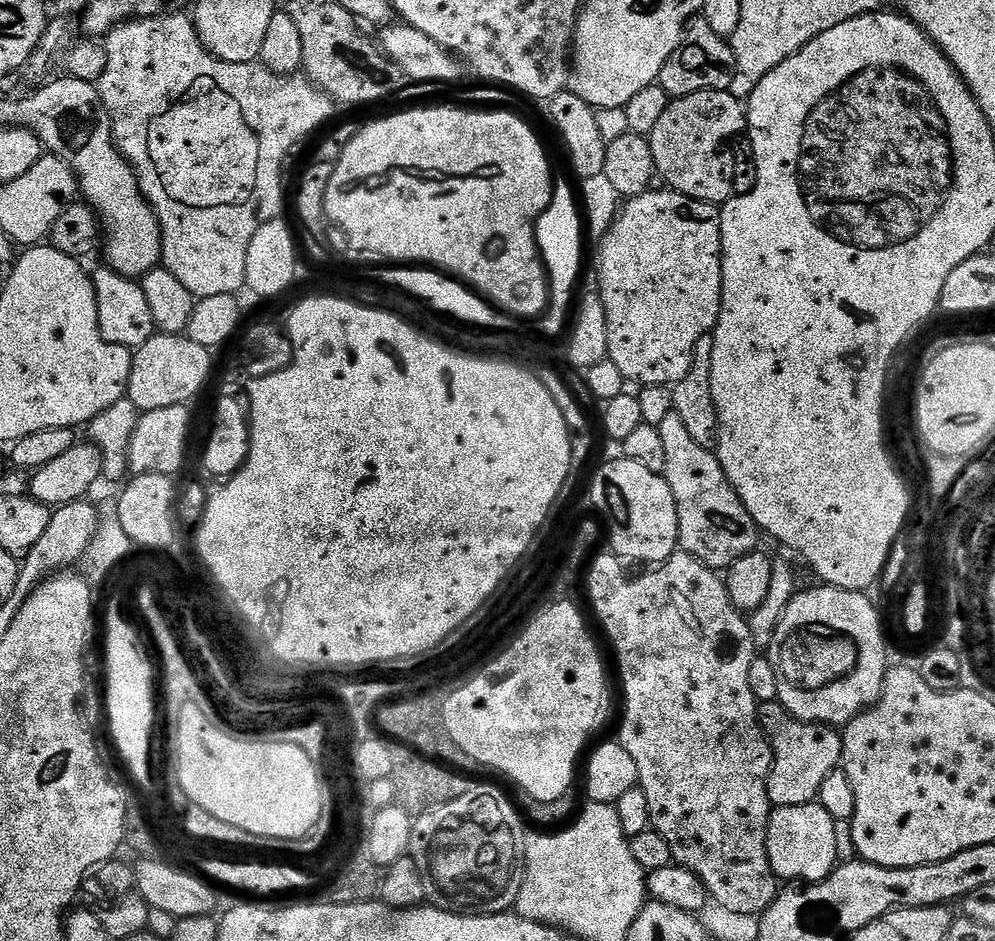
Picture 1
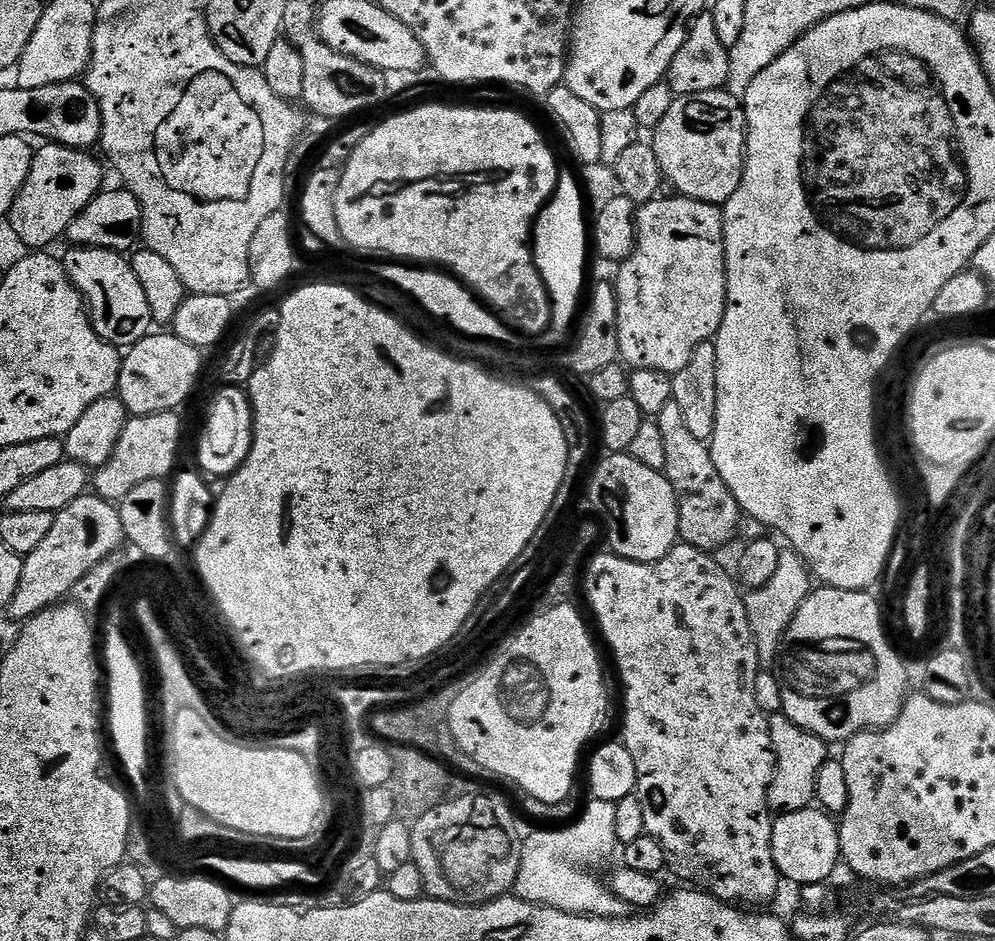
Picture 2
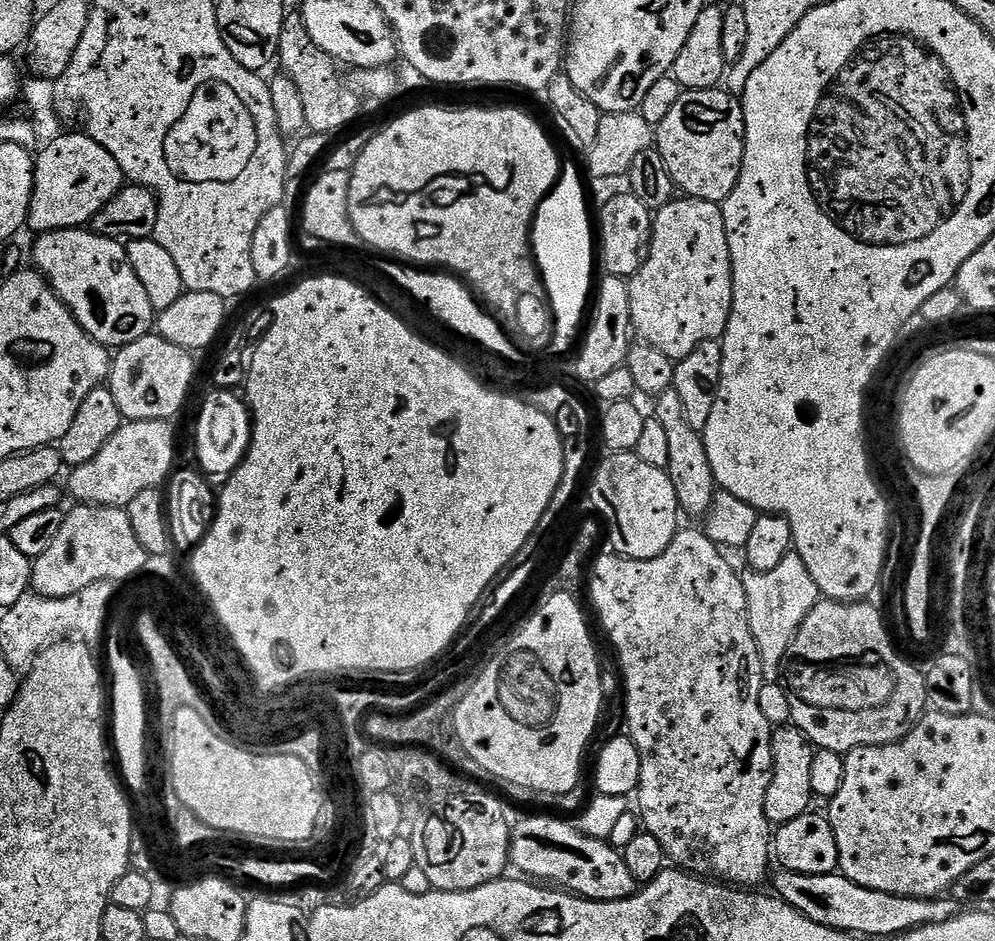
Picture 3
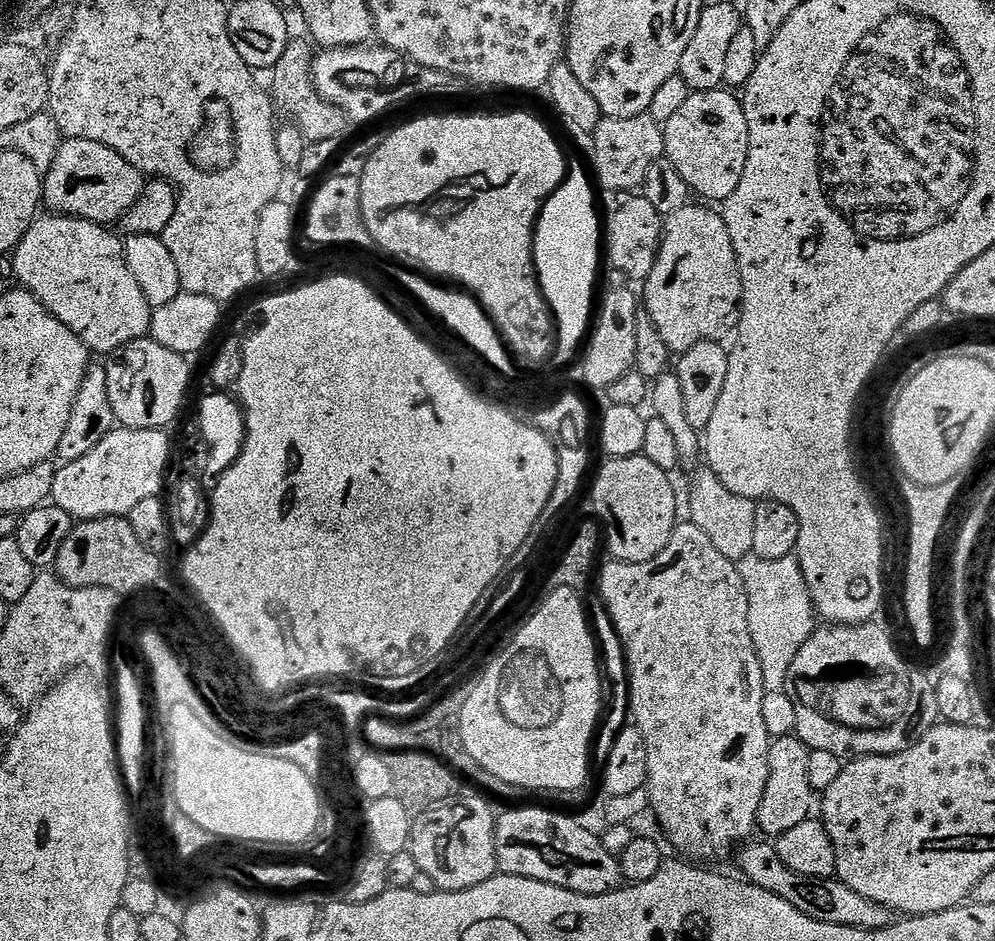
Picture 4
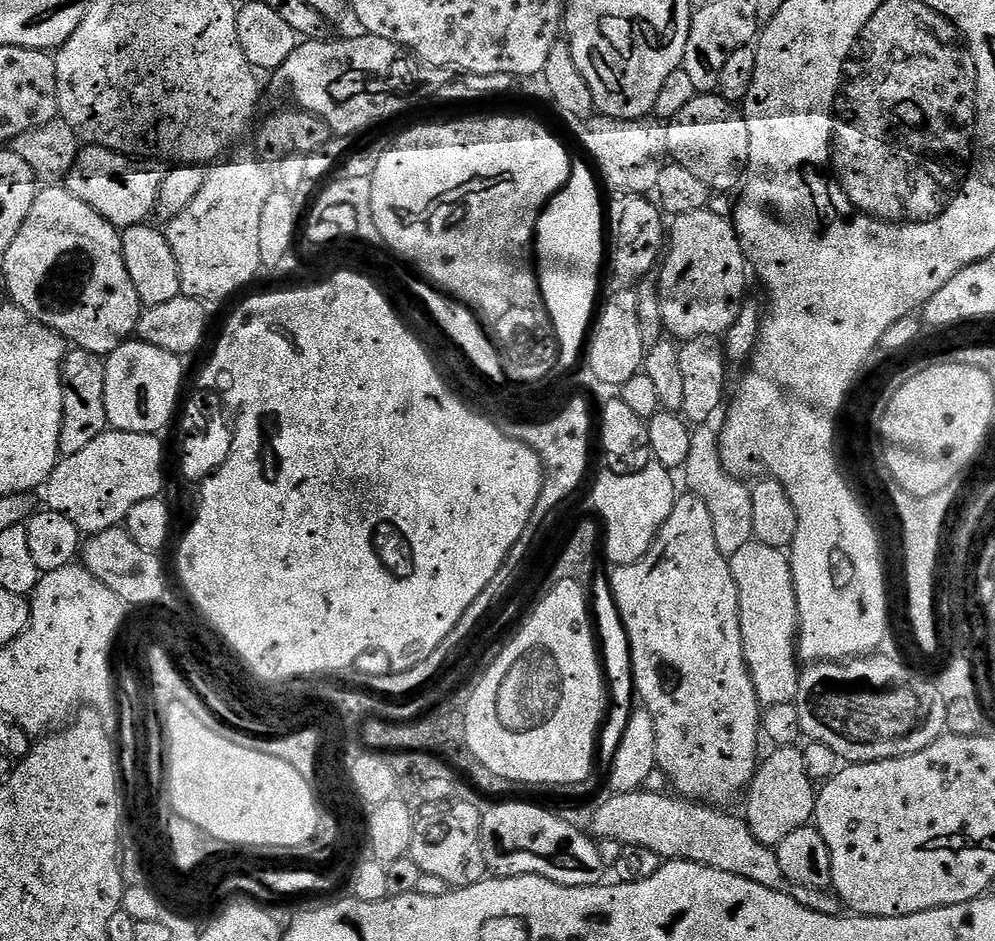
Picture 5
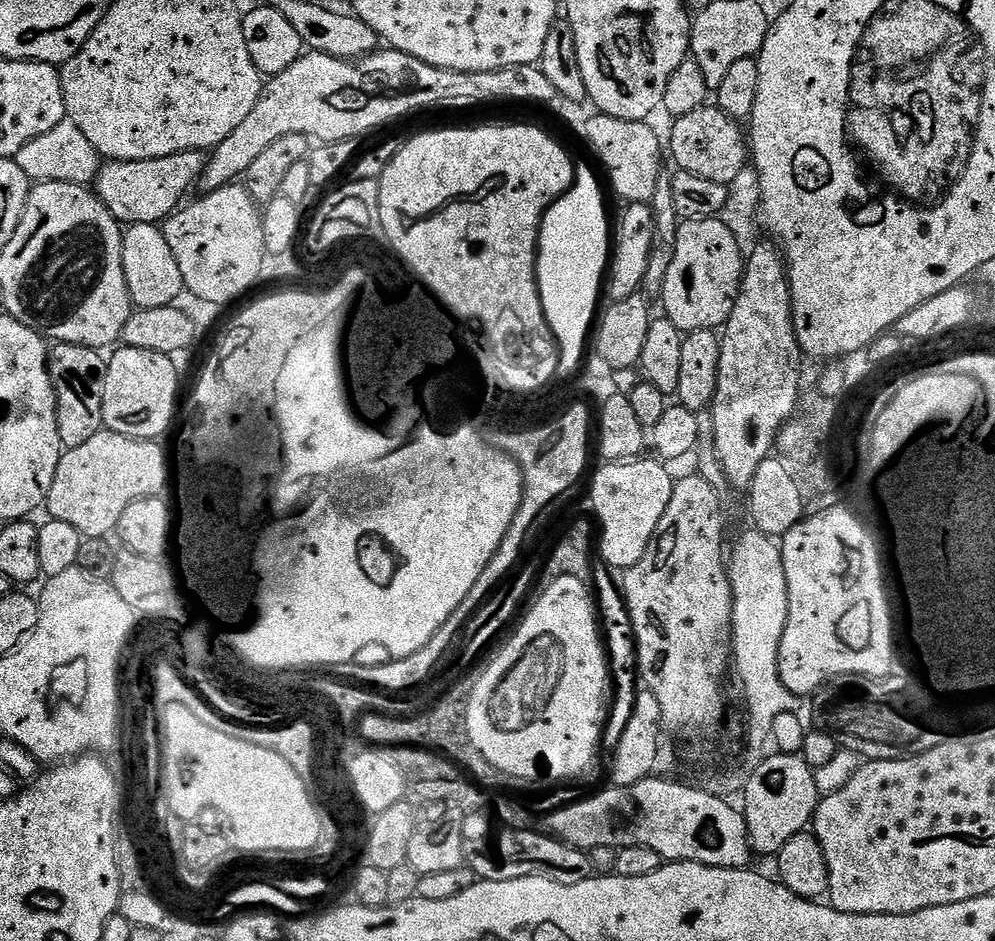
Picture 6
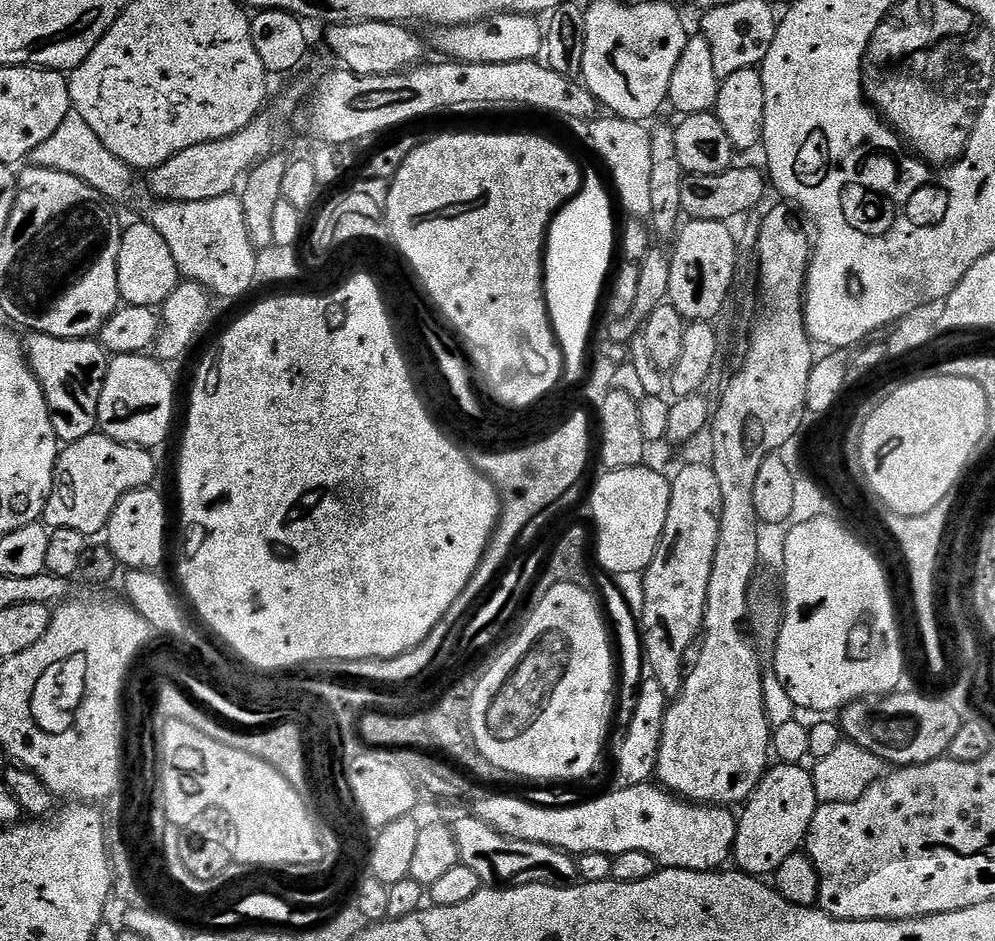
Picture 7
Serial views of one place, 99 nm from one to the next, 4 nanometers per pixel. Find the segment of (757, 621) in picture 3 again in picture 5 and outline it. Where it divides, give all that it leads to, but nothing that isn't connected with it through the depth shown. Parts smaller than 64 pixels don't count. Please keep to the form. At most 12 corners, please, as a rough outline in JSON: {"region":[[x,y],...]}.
{"region":[[755,538],[729,557],[763,707],[795,703],[791,559]]}

